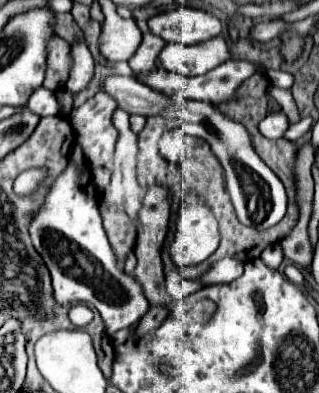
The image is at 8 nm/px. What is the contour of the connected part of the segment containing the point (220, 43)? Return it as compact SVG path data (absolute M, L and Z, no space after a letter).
M218 35L198 45L168 43L162 49L158 63L166 71L176 71L180 75L194 77L194 75L204 75L210 69L226 63L230 57L232 55L228 41L222 35Z

